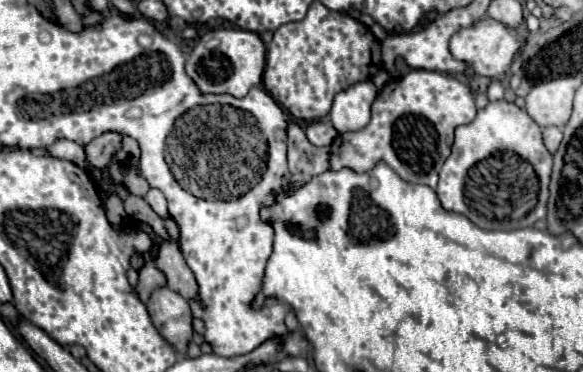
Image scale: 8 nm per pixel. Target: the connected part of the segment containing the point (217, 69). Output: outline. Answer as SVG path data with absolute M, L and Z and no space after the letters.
M215 29L201 37L185 63L187 75L199 87L203 95L207 93L227 93L233 97L245 97L253 85L261 83L265 69L265 45L257 33L243 29Z

